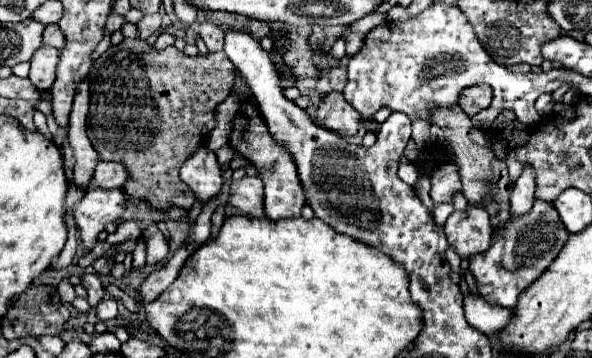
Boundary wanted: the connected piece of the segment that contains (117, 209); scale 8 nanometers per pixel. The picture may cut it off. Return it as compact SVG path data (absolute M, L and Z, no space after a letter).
M90 187L86 195L74 205L72 215L86 249L92 249L98 235L110 221L118 221L126 209L124 191Z

